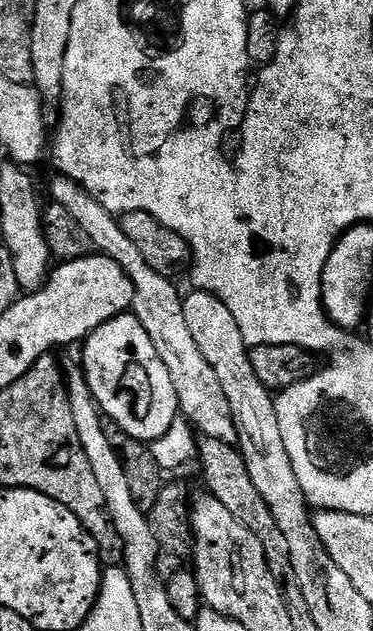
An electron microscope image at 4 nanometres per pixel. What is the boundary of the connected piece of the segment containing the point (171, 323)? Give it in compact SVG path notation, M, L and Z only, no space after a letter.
M55 176L50 185L50 197L60 207L68 210L68 215L80 223L80 228L92 239L94 249L101 256L110 257L120 263L122 270L132 279L134 303L132 312L140 319L140 327L148 331L148 339L152 339L152 347L156 347L156 355L160 355L164 367L168 367L168 375L172 375L172 387L176 387L178 412L187 419L195 430L203 436L221 441L237 442L238 432L232 419L232 407L228 407L228 399L224 396L224 387L220 387L220 379L216 379L216 371L212 371L208 359L200 355L200 347L190 332L188 322L184 320L183 294L173 280L148 267L144 255L140 255L137 247L124 235L118 226L118 217L109 213L82 185L77 185L71 177Z

